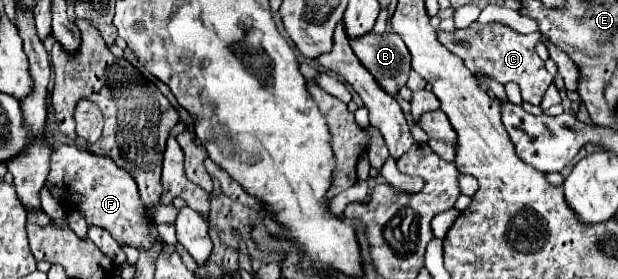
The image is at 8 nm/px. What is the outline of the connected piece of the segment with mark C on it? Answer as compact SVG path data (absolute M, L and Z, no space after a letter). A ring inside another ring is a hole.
M472 22L472 26L468 26L466 32L458 34L458 44L454 44L454 54L464 60L470 72L480 70L490 78L498 80L500 84L516 82L526 102L540 104L546 88L552 84L552 76L546 72L544 62L536 54L536 44L540 42L540 38L542 34L538 30L532 34L520 34L502 22L490 22L490 24ZM462 42L466 42L468 46L462 46Z

